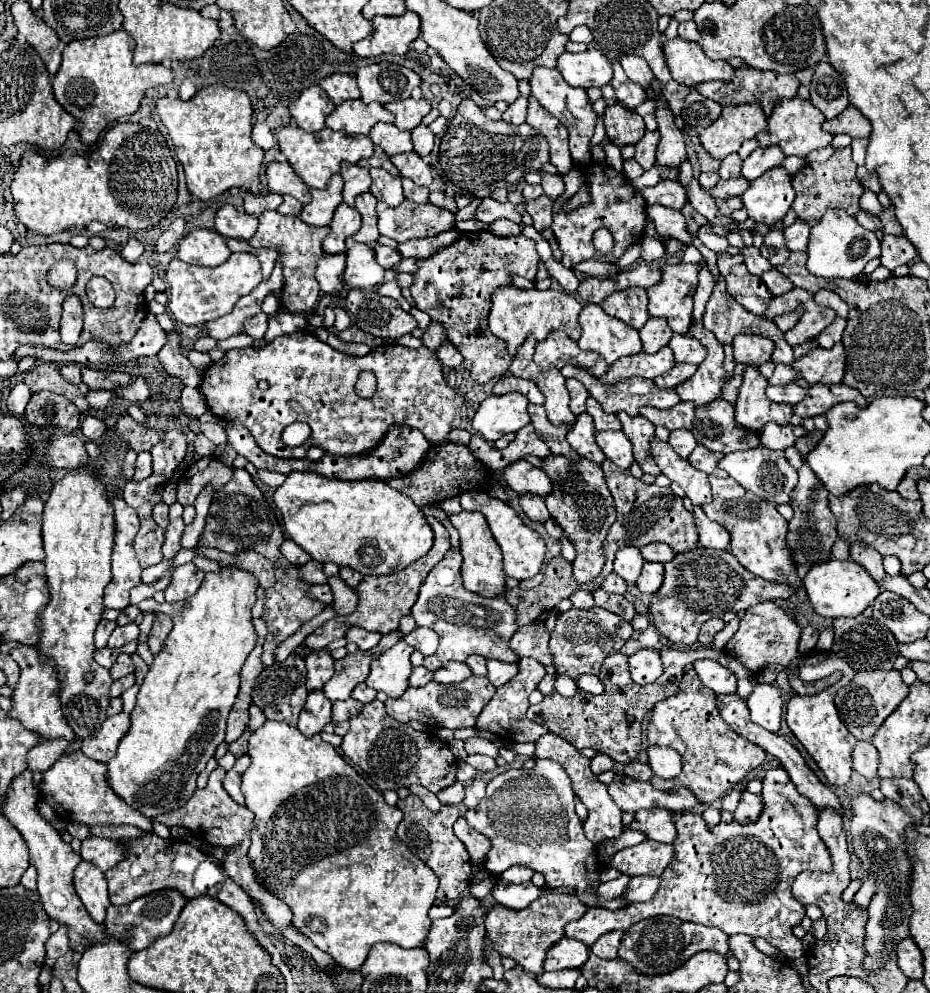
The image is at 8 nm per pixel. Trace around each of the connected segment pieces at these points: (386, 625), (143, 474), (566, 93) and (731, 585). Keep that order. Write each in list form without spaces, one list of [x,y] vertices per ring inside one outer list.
[[[428,515],[426,519],[428,519],[428,523],[430,523],[430,527],[432,527],[432,531],[434,531],[434,545],[432,545],[432,549],[430,549],[424,557],[420,557],[418,561],[414,561],[412,565],[408,565],[408,567],[402,569],[402,571],[396,571],[396,573],[390,573],[390,575],[368,575],[368,577],[364,577],[362,583],[356,587],[356,593],[360,595],[360,603],[358,603],[356,611],[354,611],[352,615],[348,615],[348,617],[334,617],[334,619],[326,621],[326,623],[318,627],[318,629],[314,629],[314,631],[304,639],[304,645],[306,645],[308,649],[324,649],[330,641],[344,637],[344,633],[346,633],[346,629],[348,629],[350,625],[358,625],[358,627],[364,627],[364,629],[368,629],[368,631],[378,631],[378,633],[382,633],[382,635],[388,633],[388,631],[398,629],[400,617],[408,615],[410,609],[412,609],[412,605],[414,605],[414,601],[416,601],[418,587],[420,587],[422,579],[426,579],[426,575],[430,573],[430,569],[432,569],[432,567],[444,557],[444,553],[450,549],[450,537],[448,537],[446,527],[444,527],[436,517],[432,517],[432,515]]]
[[[146,451],[146,453],[138,453],[138,461],[136,461],[136,473],[134,478],[126,481],[138,481],[138,479],[146,479],[152,471],[152,455]]]
[[[546,67],[534,69],[534,73],[530,77],[530,87],[532,87],[532,95],[538,99],[538,103],[546,111],[550,111],[568,129],[572,159],[586,159],[586,145],[590,143],[596,123],[598,123],[598,115],[592,109],[592,103],[586,97],[586,91],[582,87],[568,85],[558,69],[546,69]]]
[[[694,549],[690,553],[678,553],[672,561],[666,563],[666,575],[664,575],[664,583],[660,587],[660,591],[654,595],[650,611],[654,615],[654,627],[672,643],[678,645],[692,645],[698,639],[698,631],[700,625],[710,619],[710,617],[718,617],[724,611],[732,609],[734,613],[740,609],[748,609],[756,603],[762,601],[778,601],[778,599],[788,599],[794,593],[794,589],[788,583],[770,583],[764,581],[760,577],[756,577],[754,573],[750,573],[746,567],[742,567],[738,563],[738,559],[730,553],[730,551],[716,551],[716,549]]]

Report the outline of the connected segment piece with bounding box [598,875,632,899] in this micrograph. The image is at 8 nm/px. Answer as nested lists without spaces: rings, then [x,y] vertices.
[[[620,875],[618,879],[614,879],[614,881],[608,881],[608,883],[604,883],[604,887],[600,887],[598,889],[598,893],[602,895],[602,899],[612,899],[612,897],[620,897],[624,891],[626,891],[626,887],[628,887],[628,883],[630,883],[630,875]]]

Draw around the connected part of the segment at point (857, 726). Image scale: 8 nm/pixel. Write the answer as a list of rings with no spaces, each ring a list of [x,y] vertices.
[[[860,671],[854,679],[838,689],[836,693],[836,709],[840,713],[842,723],[848,731],[860,741],[872,741],[872,735],[884,723],[884,719],[900,705],[900,701],[908,695],[908,685],[902,681],[900,671]]]

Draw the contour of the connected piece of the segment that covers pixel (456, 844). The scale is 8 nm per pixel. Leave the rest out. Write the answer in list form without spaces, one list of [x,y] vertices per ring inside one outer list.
[[[408,795],[406,799],[398,801],[398,805],[404,811],[404,819],[400,821],[396,833],[398,839],[408,845],[408,849],[420,857],[422,861],[426,861],[426,865],[438,875],[440,879],[440,887],[438,887],[438,901],[440,903],[450,903],[454,899],[458,899],[470,885],[470,877],[472,877],[472,865],[470,865],[470,857],[468,851],[464,847],[464,843],[454,835],[452,825],[454,821],[460,817],[458,807],[452,805],[444,805],[440,811],[432,813],[424,807],[424,803],[416,797],[416,795]]]

